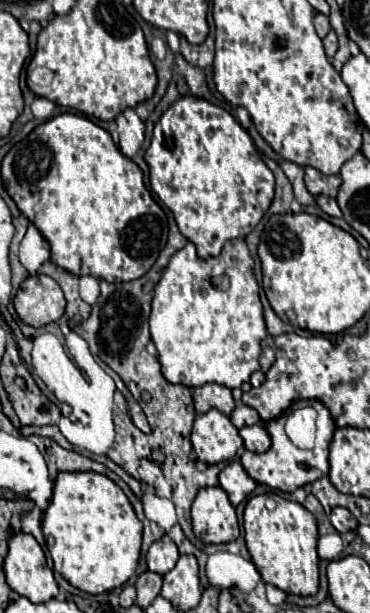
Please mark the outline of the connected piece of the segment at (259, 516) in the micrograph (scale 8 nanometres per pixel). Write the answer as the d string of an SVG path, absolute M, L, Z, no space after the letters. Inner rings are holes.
M261 494L253 496L245 506L243 514L245 526L245 543L249 548L251 560L257 566L265 584L273 584L287 594L297 596L313 596L319 590L319 556L317 554L318 524L315 516L297 502L285 500L279 494Z

